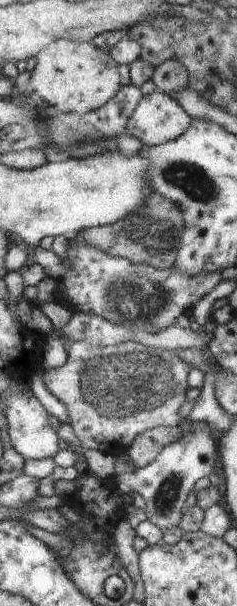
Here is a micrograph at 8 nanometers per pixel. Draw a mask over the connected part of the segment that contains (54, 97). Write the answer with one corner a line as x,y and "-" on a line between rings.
61,39
50,44
38,56
38,66
34,70
32,90
48,106
62,113
85,114
96,111
111,101
121,89
116,60
102,51
91,41

